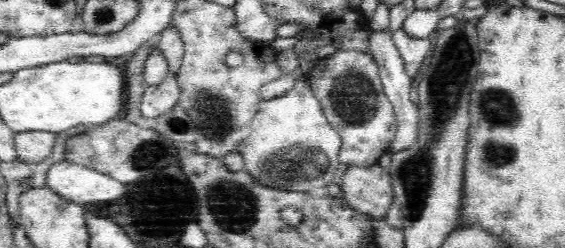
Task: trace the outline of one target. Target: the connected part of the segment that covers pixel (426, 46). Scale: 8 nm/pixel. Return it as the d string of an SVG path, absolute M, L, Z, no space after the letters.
M402 28L394 31L392 40L400 53L405 72L412 81L416 81L423 68L423 62L427 60L428 54L431 53L433 45L431 36L412 38Z

